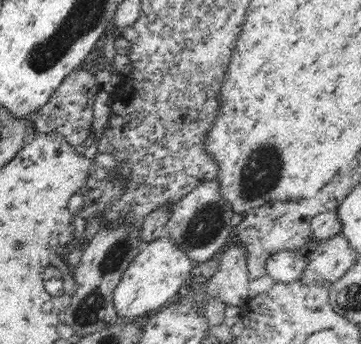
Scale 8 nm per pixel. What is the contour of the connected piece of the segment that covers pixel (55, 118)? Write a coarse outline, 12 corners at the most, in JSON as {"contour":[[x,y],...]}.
{"contour":[[72,71],[34,112],[41,132],[58,130],[73,146],[92,133],[93,74]]}

